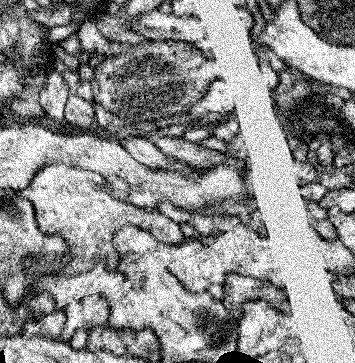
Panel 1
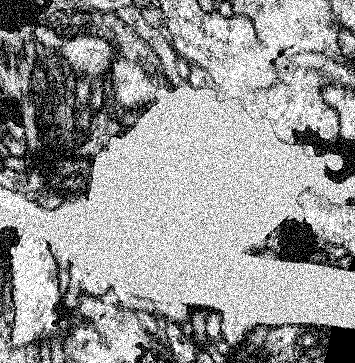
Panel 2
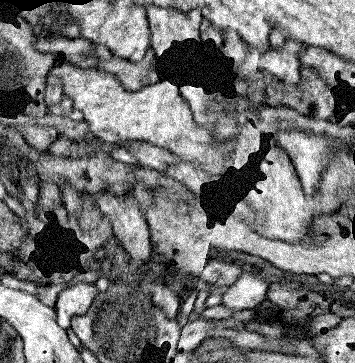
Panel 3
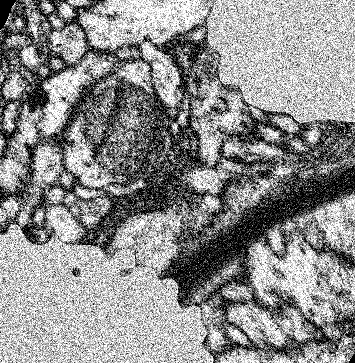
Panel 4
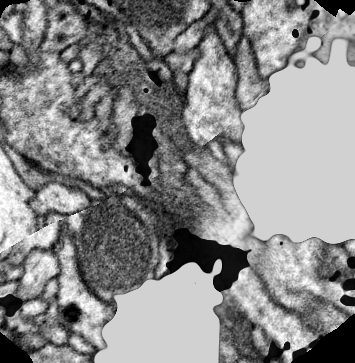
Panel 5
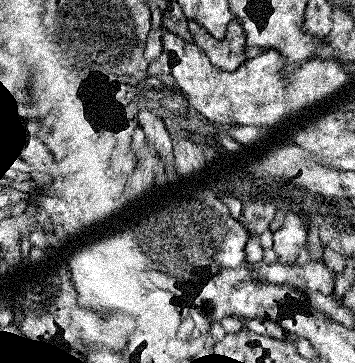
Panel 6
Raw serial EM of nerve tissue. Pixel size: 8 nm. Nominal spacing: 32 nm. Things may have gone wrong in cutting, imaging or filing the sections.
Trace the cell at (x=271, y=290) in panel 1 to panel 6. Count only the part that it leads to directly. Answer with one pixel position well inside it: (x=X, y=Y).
(x=230, y=54)

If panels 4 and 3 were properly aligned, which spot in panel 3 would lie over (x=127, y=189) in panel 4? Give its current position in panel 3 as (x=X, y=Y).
(x=167, y=300)

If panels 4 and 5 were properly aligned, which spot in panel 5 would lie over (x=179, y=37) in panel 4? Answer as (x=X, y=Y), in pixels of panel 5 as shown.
(x=19, y=170)

